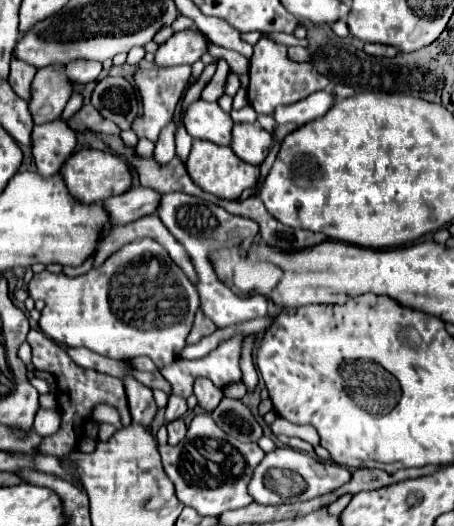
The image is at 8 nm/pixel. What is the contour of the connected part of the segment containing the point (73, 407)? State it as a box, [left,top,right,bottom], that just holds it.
[26,330,130,456]

